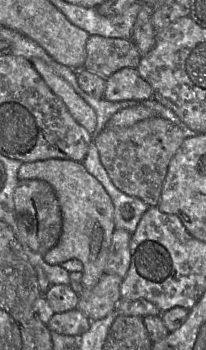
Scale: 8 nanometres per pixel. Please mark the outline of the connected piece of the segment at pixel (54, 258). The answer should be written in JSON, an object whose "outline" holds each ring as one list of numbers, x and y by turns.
{"outline":[[48,159,48,160,37,161,37,162,32,162,32,163,23,163,18,170,18,177,19,177,19,180,29,180,29,179,43,180,43,181,47,182,48,184,50,184,52,186,52,188,54,189,54,191,58,197,61,210,62,210,63,226,62,226,62,232,61,232,61,236,59,238,58,243,52,249,50,249,43,256,43,258,50,265,61,265,64,262,66,262,68,260,72,260,72,259,79,260,83,265,83,270,81,272,82,273,81,283,82,283,83,289,91,290,92,288,94,288,94,286,99,282,99,280,105,274,105,268,106,268,106,264,107,264,107,260,108,260,109,248,111,245,113,232,115,230,115,218,114,218,115,209,114,209,114,205,113,205,113,202,112,202,109,194,106,192,106,190,102,186,102,184,94,176,92,176,90,173,88,173,88,171,84,167,83,163,73,161,73,160]]}

